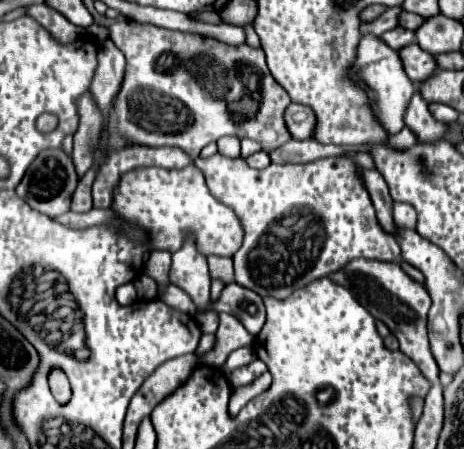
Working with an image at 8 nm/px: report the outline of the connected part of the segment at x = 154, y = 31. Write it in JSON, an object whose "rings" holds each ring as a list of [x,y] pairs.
{"rings":[[[124,16],[116,18],[108,30],[110,40],[124,52],[128,62],[122,90],[110,114],[110,146],[118,148],[130,142],[144,146],[178,146],[196,160],[206,144],[216,142],[222,136],[252,138],[266,152],[272,152],[292,140],[284,122],[284,110],[292,100],[288,98],[288,92],[272,78],[262,48],[252,48],[246,42],[232,46],[198,34],[172,32],[152,24],[140,24]]]}

